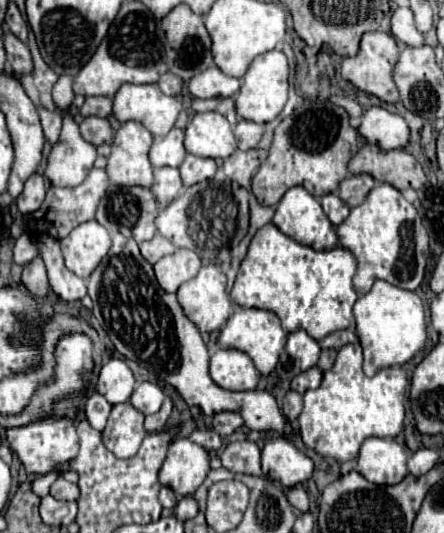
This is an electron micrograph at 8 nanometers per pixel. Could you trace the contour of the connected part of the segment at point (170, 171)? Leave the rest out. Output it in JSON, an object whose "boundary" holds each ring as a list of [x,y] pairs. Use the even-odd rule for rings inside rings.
{"boundary":[[[173,167],[155,169],[155,183],[153,183],[151,191],[157,197],[157,201],[161,203],[161,207],[169,205],[169,201],[173,201],[173,197],[177,197],[177,193],[181,193],[181,189],[183,189],[183,183],[179,177],[179,169],[173,169]]]}

